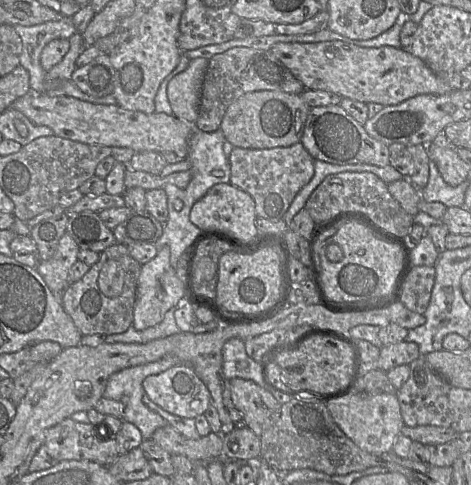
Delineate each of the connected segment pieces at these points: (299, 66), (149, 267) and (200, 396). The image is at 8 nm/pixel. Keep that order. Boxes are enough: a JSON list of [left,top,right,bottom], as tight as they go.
[[270,40,452,104],[132,246,184,331],[143,365,212,419]]

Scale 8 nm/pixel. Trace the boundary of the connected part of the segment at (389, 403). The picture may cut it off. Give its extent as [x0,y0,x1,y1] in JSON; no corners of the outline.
[326,392,405,455]

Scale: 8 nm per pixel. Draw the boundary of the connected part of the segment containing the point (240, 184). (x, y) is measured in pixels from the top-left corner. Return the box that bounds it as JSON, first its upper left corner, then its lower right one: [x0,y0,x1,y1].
[229,142,314,220]

